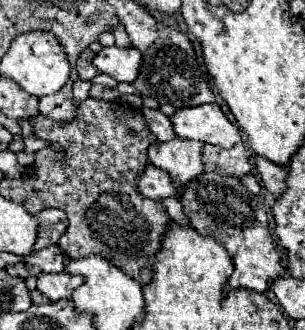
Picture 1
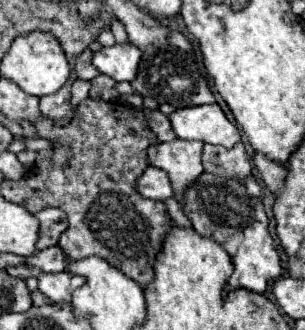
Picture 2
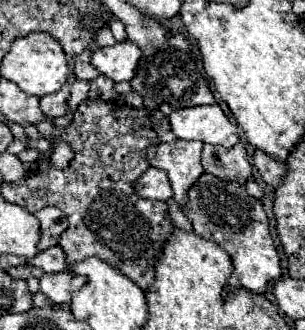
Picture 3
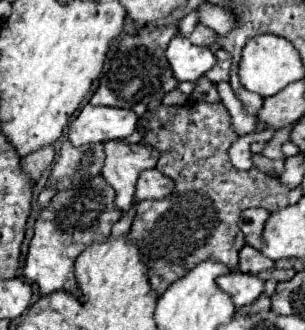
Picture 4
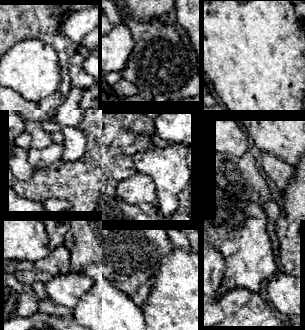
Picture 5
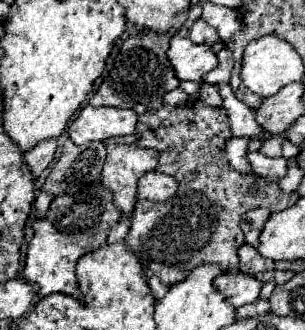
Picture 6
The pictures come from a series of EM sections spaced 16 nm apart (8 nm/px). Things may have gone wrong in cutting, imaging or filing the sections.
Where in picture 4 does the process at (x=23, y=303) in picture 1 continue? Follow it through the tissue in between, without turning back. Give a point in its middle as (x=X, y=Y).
(x=301, y=296)

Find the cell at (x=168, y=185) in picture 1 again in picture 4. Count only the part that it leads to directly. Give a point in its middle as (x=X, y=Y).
(x=152, y=186)

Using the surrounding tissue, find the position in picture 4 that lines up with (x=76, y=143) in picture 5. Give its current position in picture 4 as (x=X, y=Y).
(x=237, y=152)

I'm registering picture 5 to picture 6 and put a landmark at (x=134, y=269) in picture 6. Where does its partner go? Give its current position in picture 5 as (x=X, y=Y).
(x=164, y=278)

